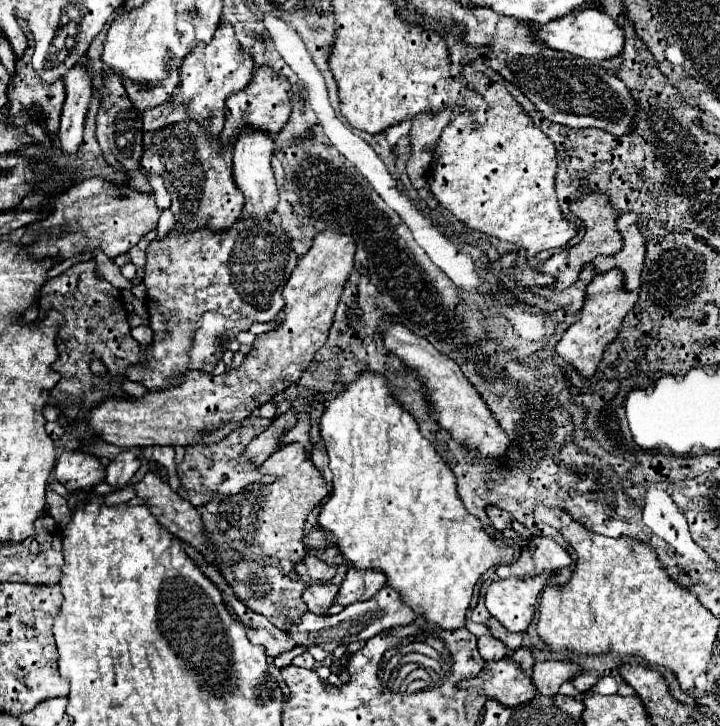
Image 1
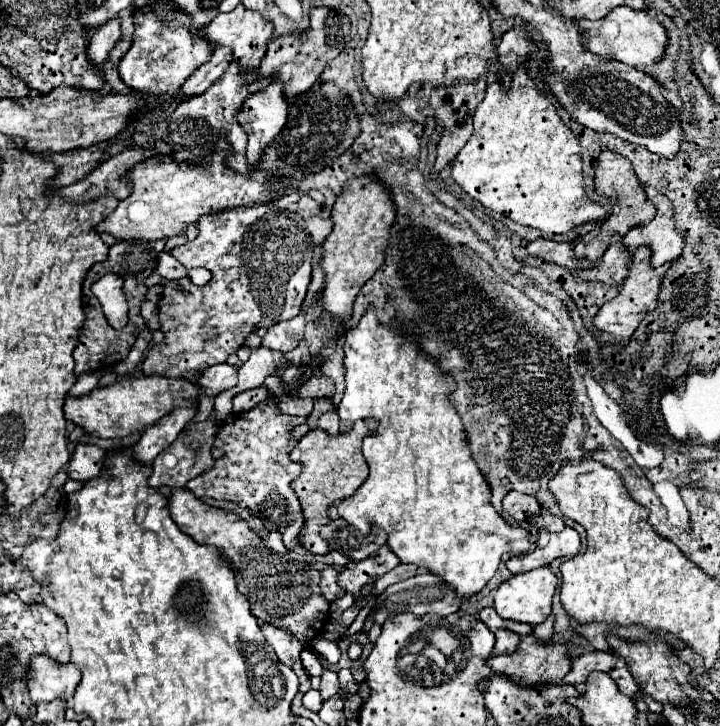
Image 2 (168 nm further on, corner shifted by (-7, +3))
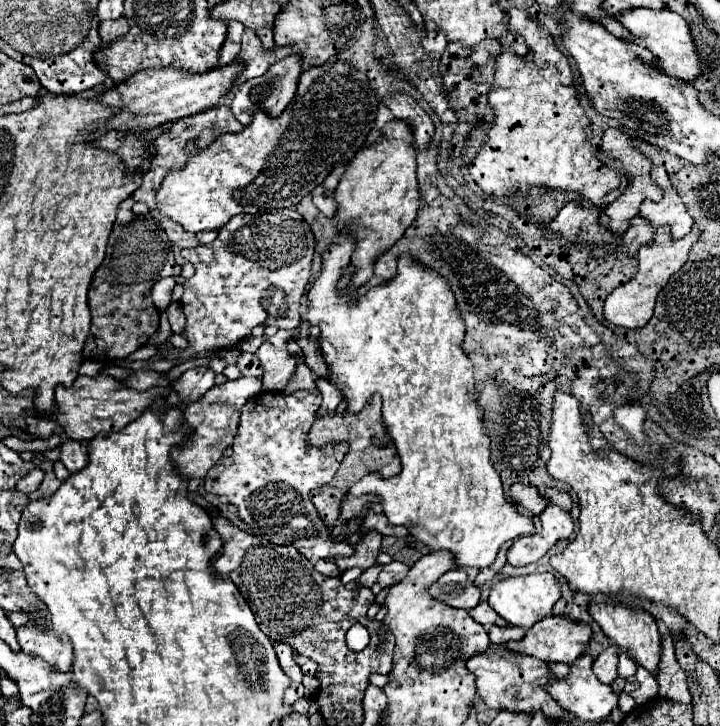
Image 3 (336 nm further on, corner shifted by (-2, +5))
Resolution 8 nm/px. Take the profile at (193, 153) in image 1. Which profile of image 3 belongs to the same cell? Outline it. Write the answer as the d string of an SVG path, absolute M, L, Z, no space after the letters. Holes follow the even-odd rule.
M245 29L243 43L241 43L241 53L237 57L237 61L245 63L245 69L239 75L239 81L237 83L245 83L247 79L253 79L257 75L267 73L267 69L271 67L271 63L277 63L279 59L285 59L291 53L293 53L293 47L291 45L265 49L263 43L261 43L261 39L251 29Z

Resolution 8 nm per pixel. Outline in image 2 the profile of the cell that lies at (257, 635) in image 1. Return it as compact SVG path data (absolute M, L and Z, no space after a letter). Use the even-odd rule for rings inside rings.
M262 623L262 633L264 633L266 641L270 643L270 647L274 649L274 653L278 655L278 659L296 671L296 675L300 679L300 691L306 693L310 689L310 677L304 671L302 661L300 661L300 653L304 649L304 645L286 629L278 629L268 623Z

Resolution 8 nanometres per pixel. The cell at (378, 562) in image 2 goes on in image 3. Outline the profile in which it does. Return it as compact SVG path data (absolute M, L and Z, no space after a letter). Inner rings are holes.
M367 531L365 535L361 535L355 553L351 557L335 557L335 563L341 571L349 569L349 567L361 567L367 569L371 565L377 563L377 555L381 551L381 535L377 531Z

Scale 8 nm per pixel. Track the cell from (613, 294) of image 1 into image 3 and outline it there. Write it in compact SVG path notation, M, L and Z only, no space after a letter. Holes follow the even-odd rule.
M663 225L657 227L657 235L655 241L649 245L643 245L637 253L639 259L639 273L635 279L631 279L627 285L617 287L605 301L605 319L613 325L619 327L627 327L627 329L639 329L645 327L647 321L653 317L653 309L655 309L655 299L659 295L659 291L665 287L665 283L669 281L669 277L673 273L677 273L685 263L687 263L687 255L693 247L693 243L699 239L701 231L695 225L693 231L683 237L683 239L673 239L671 237L671 227Z

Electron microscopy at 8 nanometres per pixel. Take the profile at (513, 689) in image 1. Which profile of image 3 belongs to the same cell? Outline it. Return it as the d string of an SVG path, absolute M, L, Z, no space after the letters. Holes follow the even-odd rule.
M549 615L549 617L541 619L537 625L533 625L533 629L529 629L521 641L507 643L507 647L517 651L517 653L537 657L537 659L547 661L547 663L549 661L561 661L561 663L571 665L585 651L591 635L593 635L593 629L589 625L585 625L585 623L573 621L573 619L565 617L565 615Z

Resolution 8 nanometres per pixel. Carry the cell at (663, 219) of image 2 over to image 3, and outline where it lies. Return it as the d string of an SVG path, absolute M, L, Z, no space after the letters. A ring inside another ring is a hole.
M657 165L653 167L651 171L651 179L663 187L665 195L661 201L643 201L641 205L641 217L649 219L655 227L661 227L661 225L671 225L671 235L675 239L681 239L685 237L691 227L693 227L693 219L691 215L687 213L685 209L685 203L681 201L677 189L671 185L669 181L669 175L667 175L667 169L665 165Z

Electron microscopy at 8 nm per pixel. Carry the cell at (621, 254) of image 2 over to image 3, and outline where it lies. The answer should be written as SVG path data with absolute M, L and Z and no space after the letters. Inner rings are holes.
M635 217L633 219L633 225L625 231L625 253L629 255L635 255L637 253L637 241L639 241L639 247L647 245L649 241L653 241L655 237L655 227L651 227L645 219L641 217Z

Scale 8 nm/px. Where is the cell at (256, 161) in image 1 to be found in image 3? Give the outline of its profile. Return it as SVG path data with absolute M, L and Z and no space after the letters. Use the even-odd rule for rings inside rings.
M291 55L291 57L285 57L285 59L277 61L277 63L273 63L265 75L245 81L237 89L237 93L235 93L233 101L231 101L231 109L233 109L236 119L244 126L248 125L259 107L269 109L269 113L281 113L281 109L285 109L285 105L289 105L289 101L293 99L301 73L303 73L301 55Z

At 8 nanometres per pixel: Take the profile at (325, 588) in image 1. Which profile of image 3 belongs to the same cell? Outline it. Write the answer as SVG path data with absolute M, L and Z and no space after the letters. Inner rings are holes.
M321 559L321 561L317 561L317 563L315 563L315 569L317 569L319 573L327 575L327 577L339 575L339 567L337 567L335 561L331 561L331 559Z

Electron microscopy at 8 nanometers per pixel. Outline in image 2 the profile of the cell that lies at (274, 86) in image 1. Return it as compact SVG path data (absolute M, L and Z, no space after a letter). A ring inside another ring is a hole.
M326 7L310 9L310 25L312 27L308 29L308 35L304 37L284 35L274 39L268 45L266 57L262 59L258 69L258 77L270 77L272 81L278 81L284 87L284 99L288 103L292 103L298 95L308 91L312 83L318 81L324 65L344 49L344 43L350 37L350 19Z

